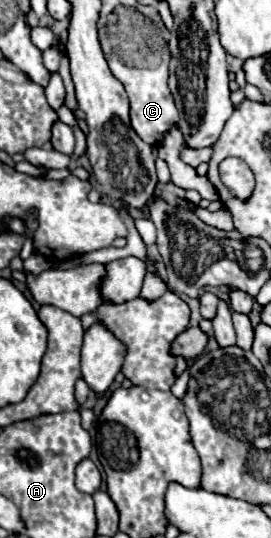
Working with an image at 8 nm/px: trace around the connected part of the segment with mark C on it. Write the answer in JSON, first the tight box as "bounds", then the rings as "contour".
{"bounds":[106,53,178,145],"contour":[[[168,53],[162,57],[162,63],[154,69],[138,69],[138,67],[126,67],[118,55],[106,55],[106,61],[112,69],[112,73],[124,83],[126,93],[130,97],[130,121],[134,131],[140,135],[142,141],[150,145],[158,145],[164,137],[164,133],[170,131],[170,127],[178,121],[178,109],[174,105],[174,99],[168,89]]]}

